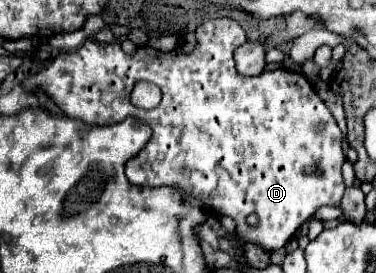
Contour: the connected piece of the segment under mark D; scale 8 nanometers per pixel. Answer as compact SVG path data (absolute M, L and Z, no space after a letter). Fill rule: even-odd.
M214 18L214 20L204 20L198 28L196 28L196 40L198 40L198 46L190 52L190 54L184 54L180 48L172 50L172 52L162 52L162 50L156 50L156 48L150 48L150 46L140 46L138 48L138 54L134 56L126 56L122 50L120 50L120 44L118 42L112 42L112 44L98 44L94 40L86 40L84 46L80 46L76 52L62 52L58 54L56 58L52 58L46 68L34 76L28 76L26 80L22 80L22 88L36 94L38 90L46 92L54 104L68 116L68 118L76 118L76 120L82 120L86 124L92 124L92 126L110 126L110 124L116 124L116 122L122 122L126 118L136 118L136 120L142 120L146 122L150 128L152 128L152 138L150 142L146 144L144 150L140 150L134 158L130 158L124 166L124 172L126 172L126 178L130 184L138 184L138 186L172 186L172 188L178 188L178 190L188 190L188 196L194 196L202 206L204 210L210 214L210 216L230 216L234 218L236 222L236 234L244 240L244 242L252 242L252 244L260 244L266 252L272 252L272 250L278 250L278 248L284 248L286 242L294 236L294 232L324 204L328 206L338 206L340 204L340 198L344 194L344 182L342 182L342 162L344 162L344 152L342 152L342 132L334 120L334 116L330 114L328 106L320 100L320 96L316 94L316 90L310 86L308 78L300 72L292 72L292 70L284 70L284 68L276 68L276 70L266 70L258 76L240 76L234 68L234 58L232 58L232 52L244 44L244 30L232 20L232 18ZM138 80L146 80L146 82L152 82L156 84L160 90L162 90L162 102L154 108L154 110L140 110L136 106L132 106L130 102L130 92L132 92L132 86L134 82ZM306 166L320 166L322 170L322 176L314 176L314 174L306 174L304 168ZM256 212L260 222L256 228L250 228L246 224L246 216Z

